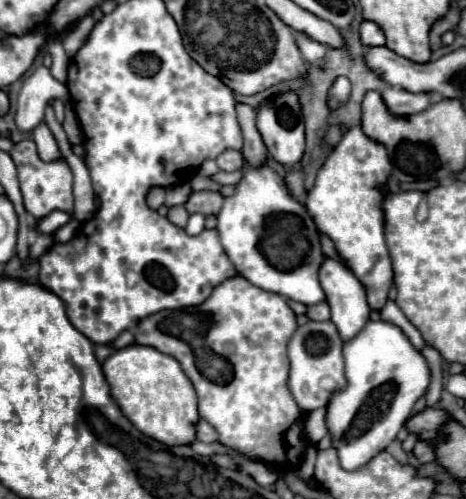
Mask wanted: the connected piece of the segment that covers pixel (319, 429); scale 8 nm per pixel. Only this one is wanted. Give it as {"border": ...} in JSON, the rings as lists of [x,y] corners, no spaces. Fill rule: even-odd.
{"border":[[[318,408],[318,410],[306,414],[306,420],[304,420],[304,432],[306,432],[306,436],[308,436],[308,442],[312,442],[312,444],[316,444],[320,438],[326,436],[324,414],[326,414],[326,408]]]}

